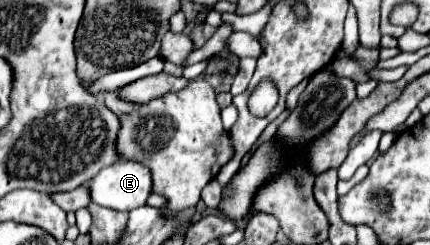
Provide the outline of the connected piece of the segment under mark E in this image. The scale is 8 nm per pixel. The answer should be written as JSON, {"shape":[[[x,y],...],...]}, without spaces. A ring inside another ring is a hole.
{"shape":[[[120,161],[104,167],[92,183],[88,183],[92,201],[114,211],[132,211],[142,207],[152,193],[152,173],[136,161]]]}

